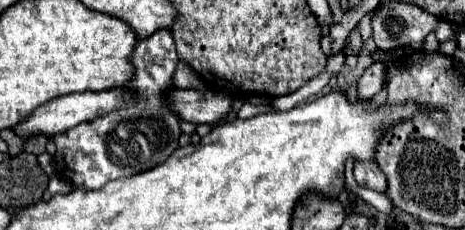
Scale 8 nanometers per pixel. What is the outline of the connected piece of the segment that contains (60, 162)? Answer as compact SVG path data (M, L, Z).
M159 29L151 37L139 41L133 51L133 63L135 77L125 87L141 95L139 103L53 135L55 171L73 187L99 189L113 179L143 173L163 163L177 149L177 139L181 135L179 117L163 103L163 93L173 87L171 77L179 63L171 31Z

